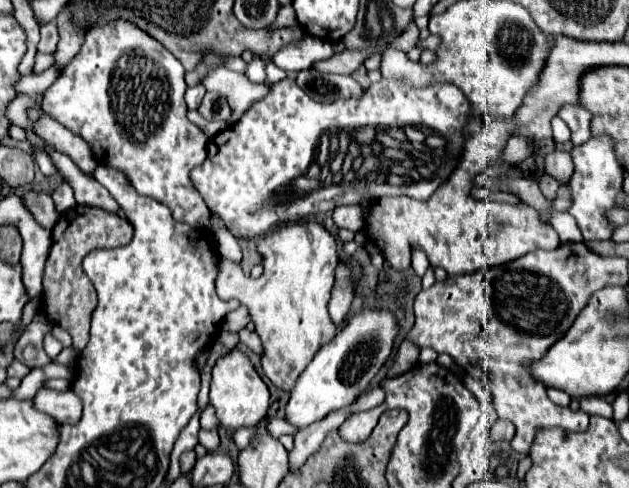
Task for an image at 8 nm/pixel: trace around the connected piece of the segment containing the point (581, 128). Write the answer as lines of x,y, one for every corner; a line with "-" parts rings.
563,106
559,110
559,116
571,128
571,142
575,146
585,144
591,138
591,120
589,120
589,112
585,108
581,108
581,106

